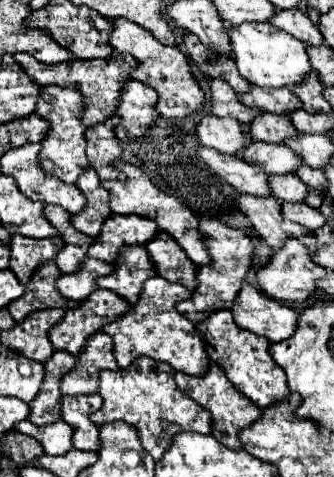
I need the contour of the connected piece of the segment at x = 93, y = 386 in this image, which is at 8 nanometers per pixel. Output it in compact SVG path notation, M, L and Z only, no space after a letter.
M96 332L86 340L82 354L78 356L78 366L62 378L62 394L80 396L98 392L98 378L102 370L118 370L112 354L114 342L108 334Z

